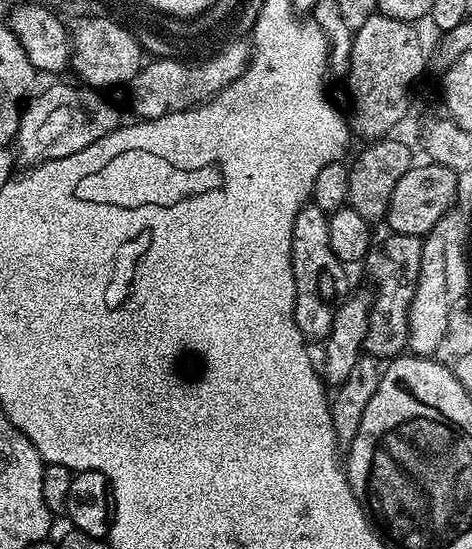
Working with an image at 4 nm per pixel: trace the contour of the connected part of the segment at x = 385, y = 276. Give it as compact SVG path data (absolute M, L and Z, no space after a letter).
M391 233L367 254L365 266L367 265L368 271L371 272L371 281L376 289L376 293L375 291L373 293L373 300L370 302L369 340L365 345L368 354L394 359L408 348L407 316L419 282L422 246L420 238Z

